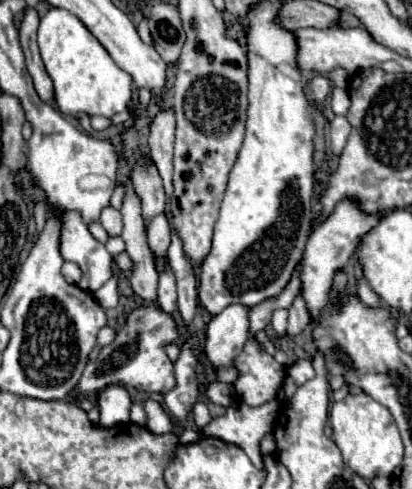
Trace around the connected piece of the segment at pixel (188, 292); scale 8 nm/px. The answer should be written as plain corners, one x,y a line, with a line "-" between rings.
172,230
172,244
170,244
170,250
168,250
168,258
170,258
170,266
174,270
176,284
178,284
178,310
182,314
184,324
190,326
192,320
194,320
196,298
198,298
196,276
194,276
194,270
192,270
190,262
184,258
182,242
174,234
174,230

